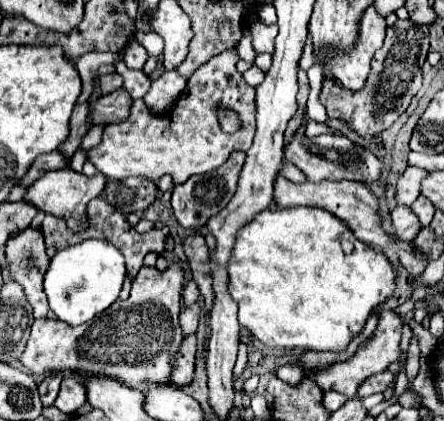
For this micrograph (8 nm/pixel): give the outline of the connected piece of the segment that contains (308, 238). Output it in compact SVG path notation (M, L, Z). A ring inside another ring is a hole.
M297 206L297 208L279 208L275 212L271 212L271 210L259 212L245 228L239 230L235 250L233 250L233 260L229 262L229 292L239 306L239 324L245 326L257 340L261 340L263 344L267 344L271 348L309 348L313 352L327 352L327 350L343 352L349 346L349 342L363 332L367 318L381 304L385 304L389 298L393 298L395 290L397 290L397 270L395 270L393 262L389 262L387 256L373 250L369 244L361 242L341 218L333 216L331 212L327 212L323 208Z

